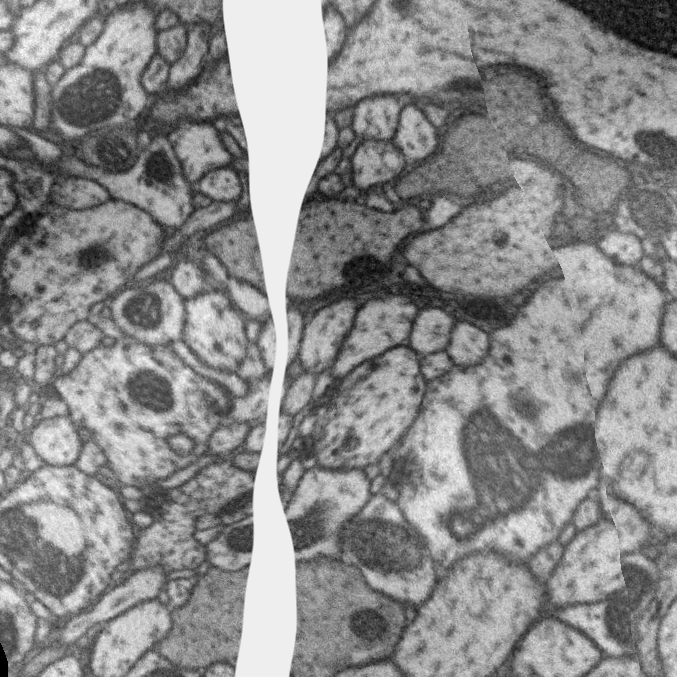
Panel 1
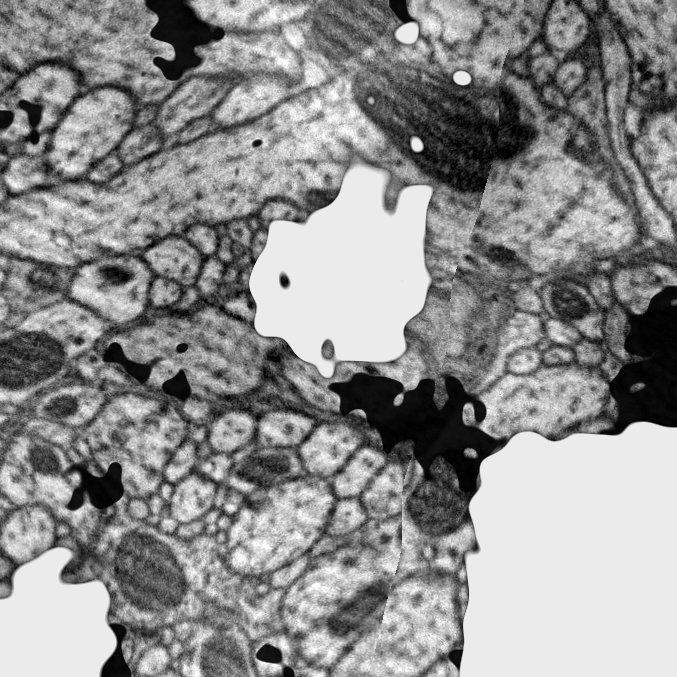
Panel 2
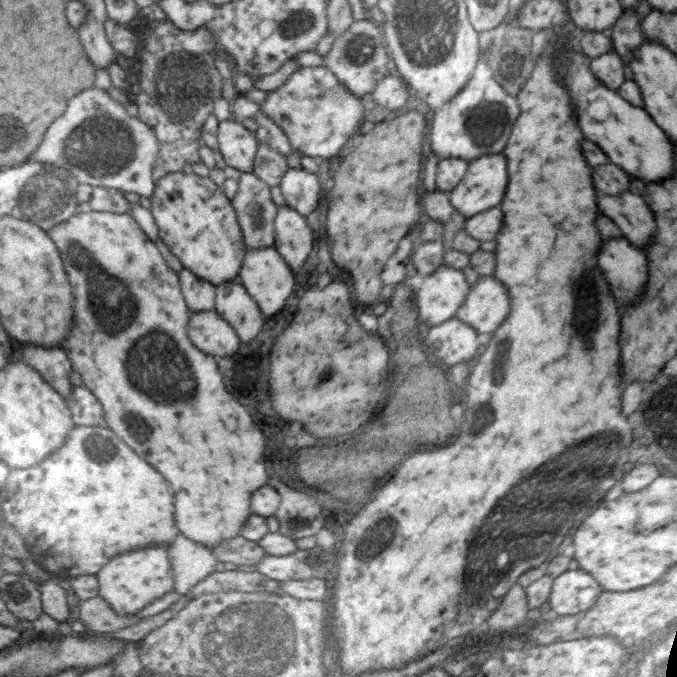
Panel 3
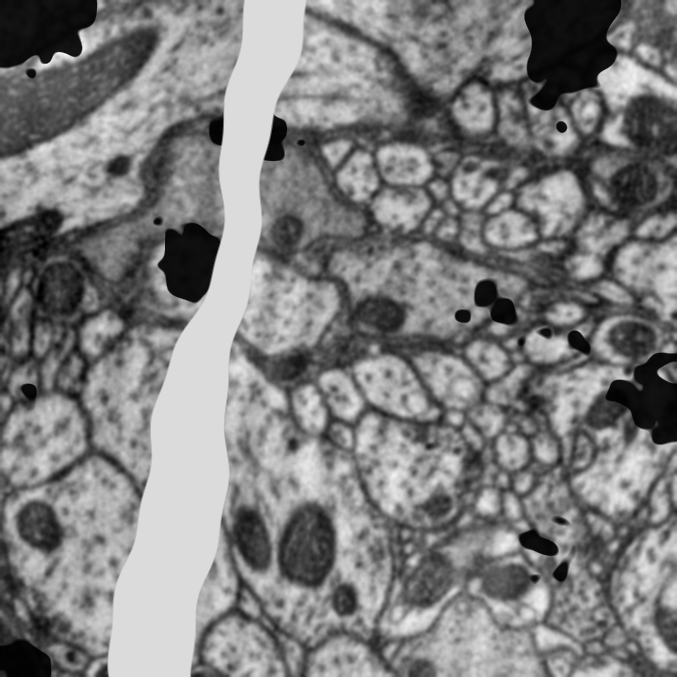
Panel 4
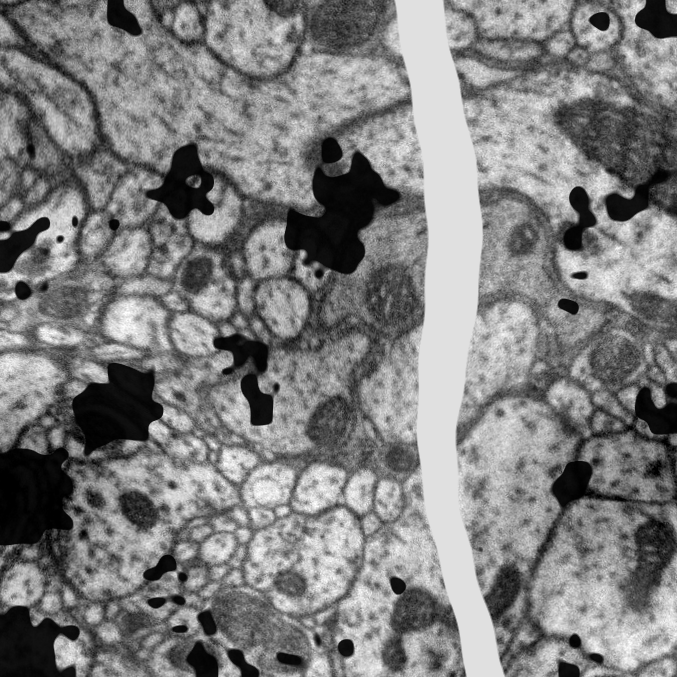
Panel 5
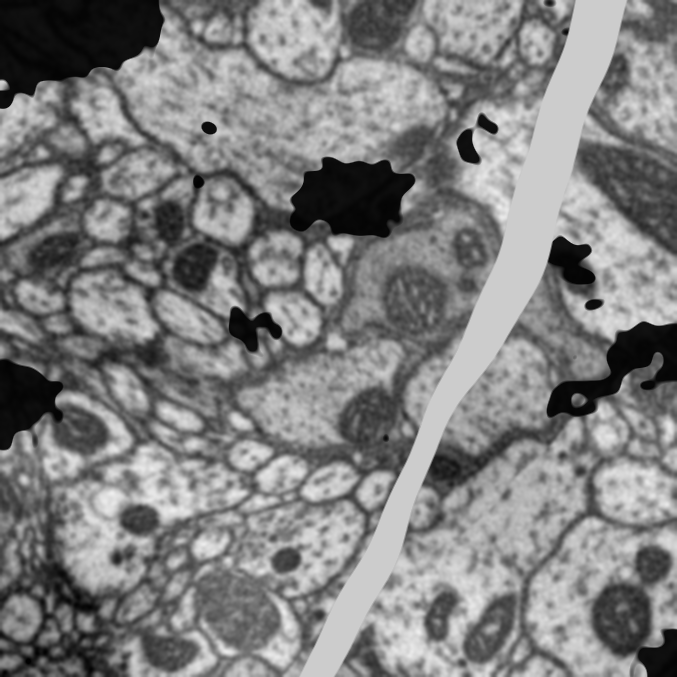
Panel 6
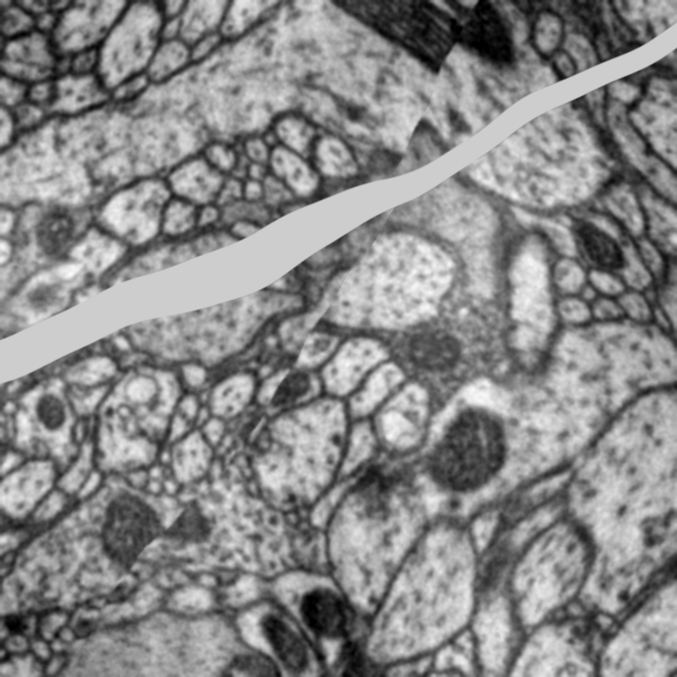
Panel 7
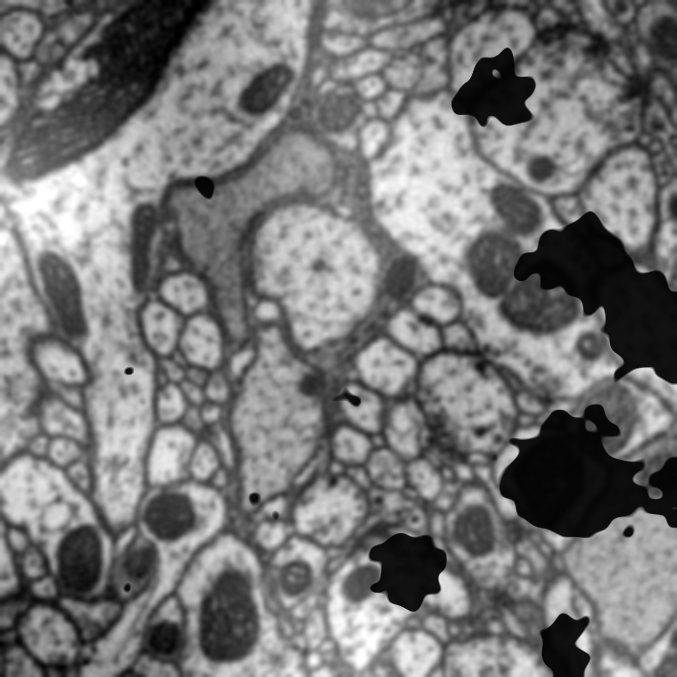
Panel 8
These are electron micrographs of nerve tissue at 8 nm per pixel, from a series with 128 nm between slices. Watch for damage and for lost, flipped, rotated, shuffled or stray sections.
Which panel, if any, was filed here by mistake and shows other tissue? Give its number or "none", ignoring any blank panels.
none

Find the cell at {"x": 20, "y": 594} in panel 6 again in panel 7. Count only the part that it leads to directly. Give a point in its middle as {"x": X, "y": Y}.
{"x": 19, "y": 493}

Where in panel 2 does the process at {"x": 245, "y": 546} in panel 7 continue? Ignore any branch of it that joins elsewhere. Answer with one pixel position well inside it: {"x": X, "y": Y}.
{"x": 134, "y": 574}

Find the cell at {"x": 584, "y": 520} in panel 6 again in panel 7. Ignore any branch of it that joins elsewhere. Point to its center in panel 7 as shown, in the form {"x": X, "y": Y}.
{"x": 646, "y": 476}

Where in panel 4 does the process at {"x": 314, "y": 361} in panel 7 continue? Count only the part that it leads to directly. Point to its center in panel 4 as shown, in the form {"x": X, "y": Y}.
{"x": 452, "y": 383}

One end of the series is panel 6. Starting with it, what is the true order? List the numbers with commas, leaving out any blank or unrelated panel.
6, 5, 4, 1, 8, 3, 2, 7

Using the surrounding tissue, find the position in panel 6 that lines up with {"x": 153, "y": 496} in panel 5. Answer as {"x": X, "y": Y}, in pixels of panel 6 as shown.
{"x": 153, "y": 500}

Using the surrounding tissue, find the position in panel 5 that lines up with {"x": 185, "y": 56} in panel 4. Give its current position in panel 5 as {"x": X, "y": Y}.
{"x": 497, "y": 130}

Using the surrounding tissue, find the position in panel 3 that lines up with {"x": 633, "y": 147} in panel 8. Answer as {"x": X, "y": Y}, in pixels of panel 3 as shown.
{"x": 8, "y": 455}

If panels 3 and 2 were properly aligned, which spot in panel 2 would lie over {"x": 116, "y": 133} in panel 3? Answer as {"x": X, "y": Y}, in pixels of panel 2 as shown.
{"x": 200, "y": 634}

